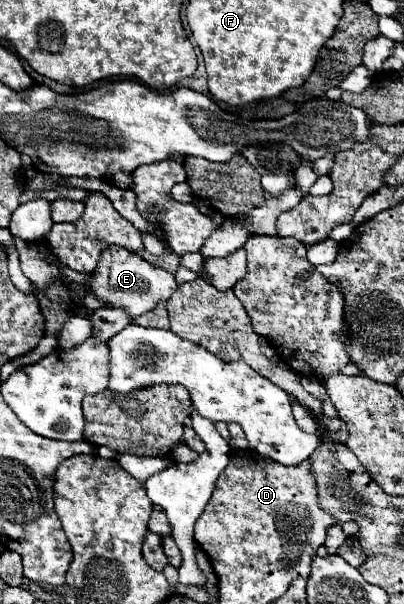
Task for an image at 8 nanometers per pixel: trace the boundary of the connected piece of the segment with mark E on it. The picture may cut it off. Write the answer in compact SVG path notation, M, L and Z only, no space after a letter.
M108 247L108 251L100 255L100 271L96 271L96 275L90 275L90 291L114 307L124 307L128 313L132 313L132 317L152 311L160 301L166 301L176 291L176 287L178 285L172 273L152 267L140 255L132 255L122 247Z

